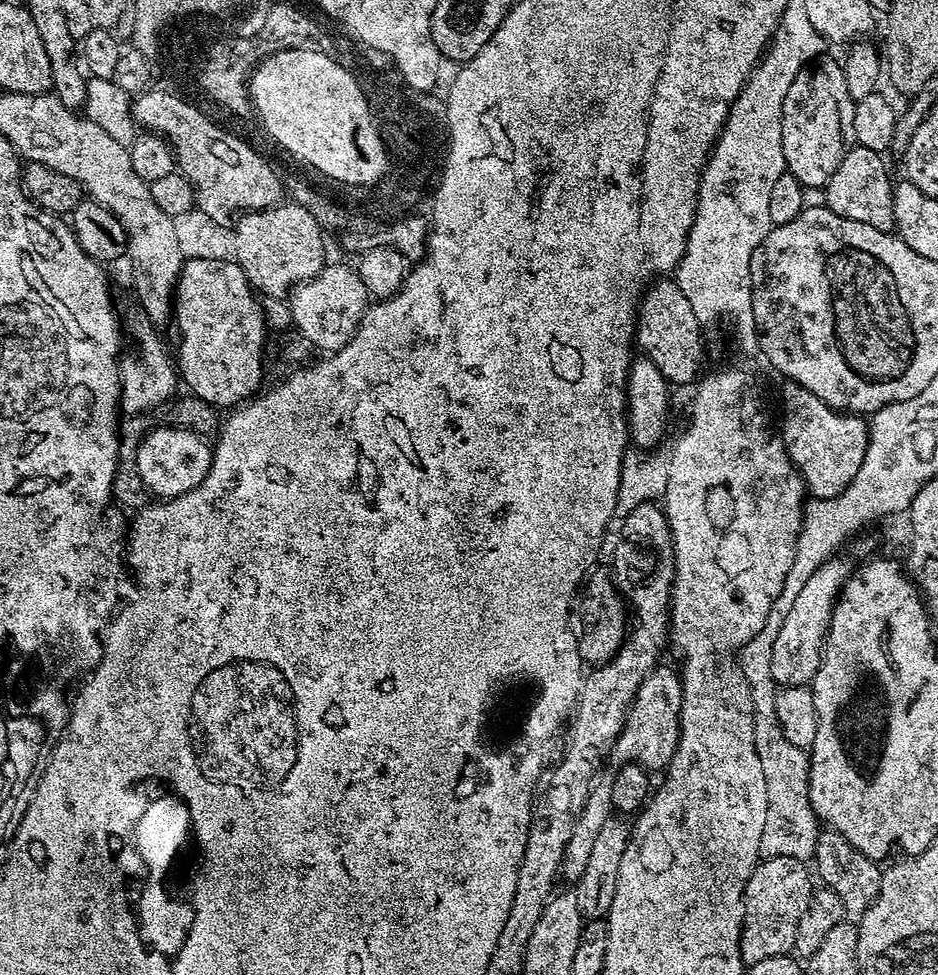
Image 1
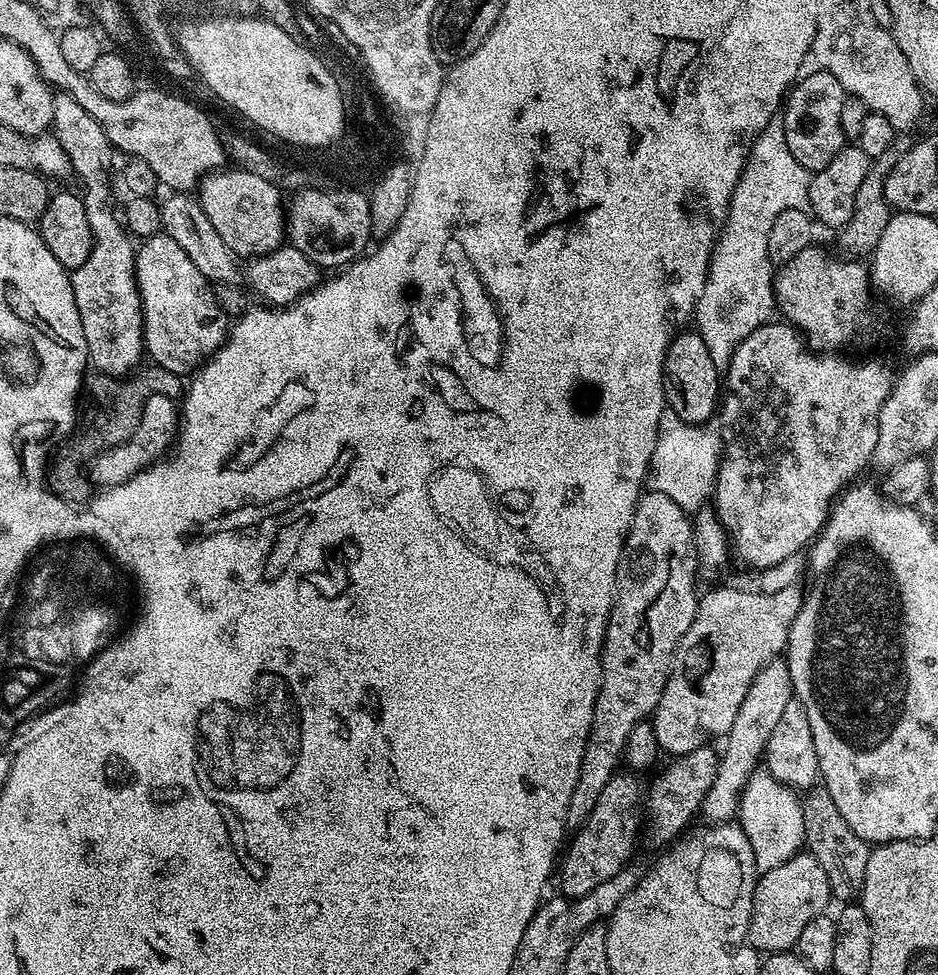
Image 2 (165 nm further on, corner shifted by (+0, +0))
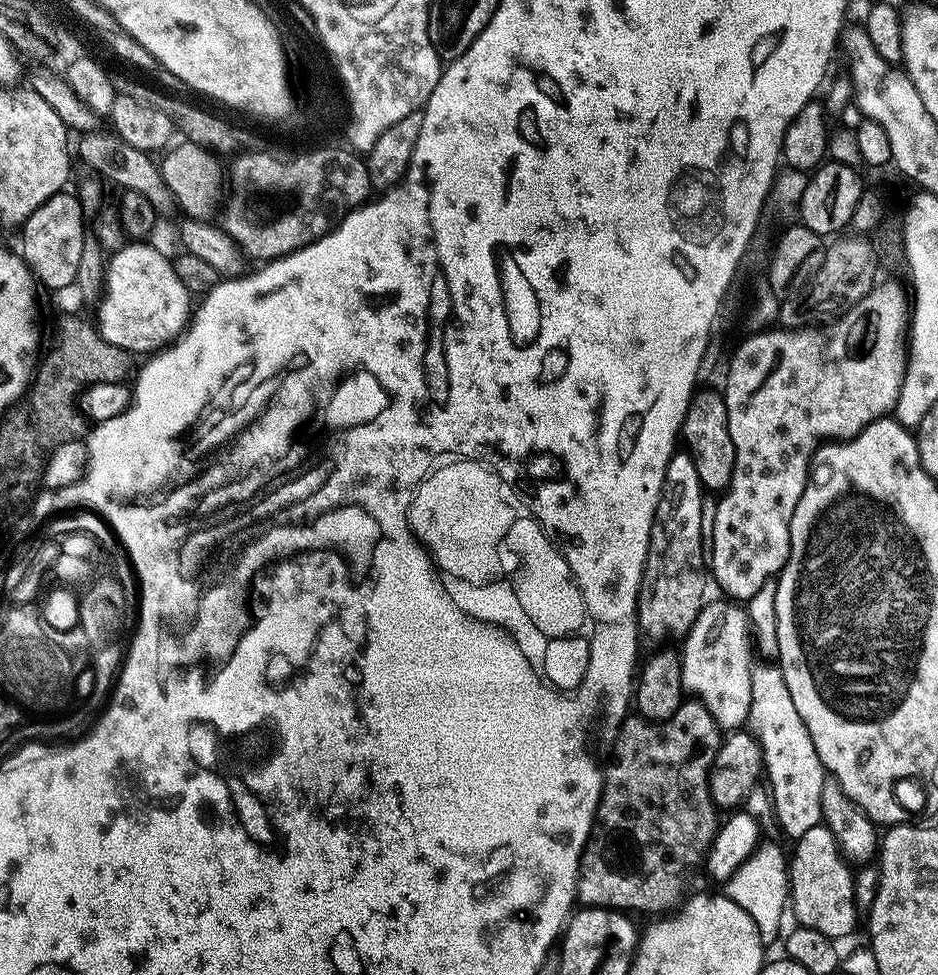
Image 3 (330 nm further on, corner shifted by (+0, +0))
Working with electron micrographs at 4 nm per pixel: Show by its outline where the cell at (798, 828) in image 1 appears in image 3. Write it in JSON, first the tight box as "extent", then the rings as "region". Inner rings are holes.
{"extent":[724,843,790,944],"region":[[[761,843],[753,849],[751,855],[745,857],[733,873],[727,877],[724,892],[730,899],[738,903],[758,926],[759,936],[766,944],[777,936],[782,916],[790,898],[788,882],[788,858],[786,852],[776,844]]]}

